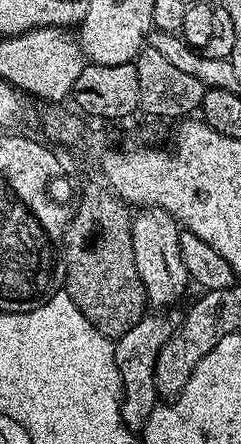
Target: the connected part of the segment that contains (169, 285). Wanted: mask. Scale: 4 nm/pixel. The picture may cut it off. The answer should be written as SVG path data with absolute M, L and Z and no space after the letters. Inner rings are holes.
M147 205L134 212L131 220L133 261L152 308L167 309L163 307L177 302L189 286L189 276L181 255L180 232L180 224L165 209Z

